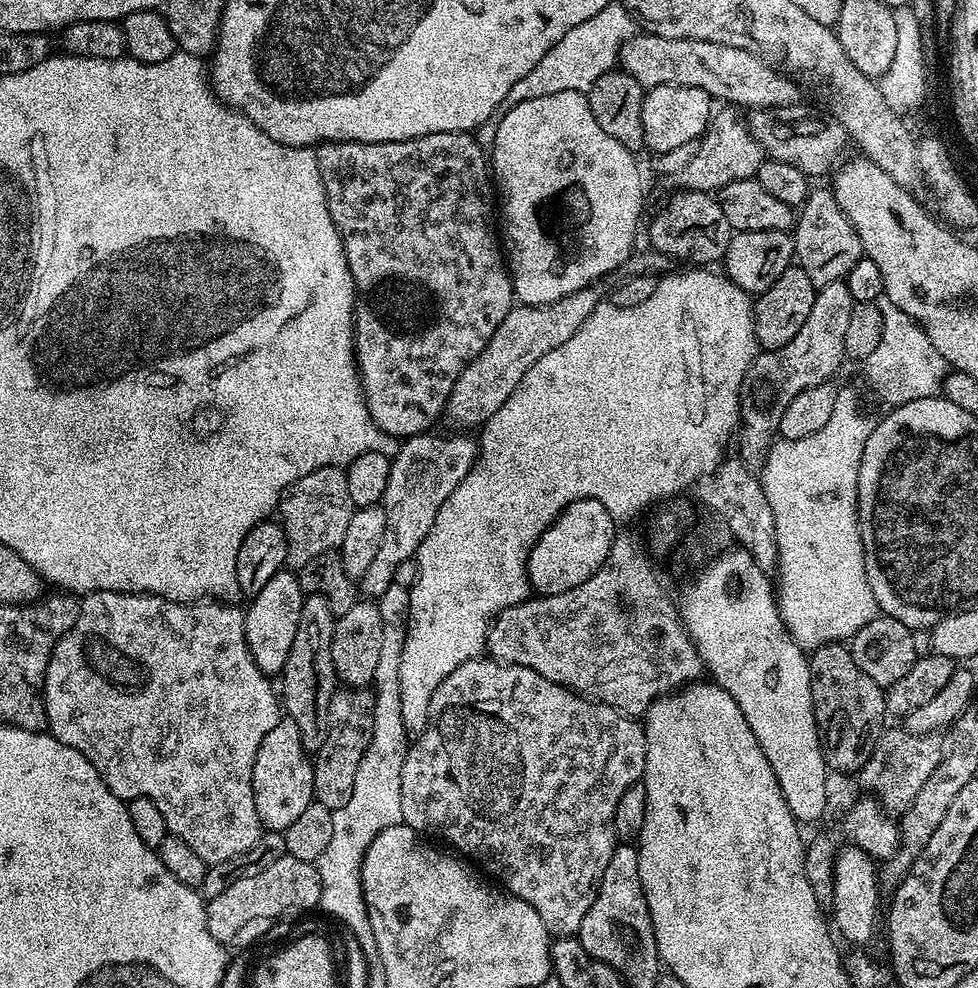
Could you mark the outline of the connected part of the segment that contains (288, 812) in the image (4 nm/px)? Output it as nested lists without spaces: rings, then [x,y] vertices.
[[[280,719],[278,726],[274,726],[274,730],[262,738],[262,746],[258,746],[258,754],[254,758],[254,806],[258,810],[261,829],[283,833],[290,822],[296,821],[304,813],[306,806],[314,803],[312,766],[313,761],[302,746],[298,726],[293,720]]]

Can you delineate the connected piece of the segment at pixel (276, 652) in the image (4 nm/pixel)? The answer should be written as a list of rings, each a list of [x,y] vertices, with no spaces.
[[[282,570],[258,590],[258,594],[247,601],[244,625],[246,640],[255,664],[267,676],[279,675],[289,657],[293,646],[295,631],[298,630],[298,619],[302,614],[302,602],[306,593],[300,585],[299,575],[292,570]]]

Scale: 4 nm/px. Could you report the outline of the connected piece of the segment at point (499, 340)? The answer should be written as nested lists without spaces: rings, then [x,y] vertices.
[[[596,286],[583,288],[553,304],[513,306],[506,314],[506,318],[502,318],[498,330],[494,330],[494,334],[488,345],[482,350],[482,354],[474,357],[462,370],[462,374],[458,374],[458,382],[454,382],[454,390],[450,390],[450,398],[444,407],[443,419],[449,420],[456,427],[453,429],[456,430],[472,430],[468,428],[474,427],[473,429],[475,429],[477,426],[483,426],[502,406],[502,402],[506,402],[506,398],[510,398],[510,394],[514,394],[518,382],[522,382],[526,370],[530,370],[530,366],[534,366],[534,362],[538,362],[538,358],[550,354],[550,350],[562,346],[562,342],[570,342],[570,338],[574,338],[578,326],[582,326],[582,322],[586,322],[586,318],[590,318],[593,310],[602,303],[602,296],[600,296],[598,288]]]

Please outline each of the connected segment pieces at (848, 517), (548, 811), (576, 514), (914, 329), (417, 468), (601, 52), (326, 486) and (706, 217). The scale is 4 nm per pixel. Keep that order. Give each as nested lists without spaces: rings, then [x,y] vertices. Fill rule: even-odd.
[[[841,387],[836,393],[834,414],[830,414],[830,422],[826,422],[826,426],[822,426],[822,430],[818,430],[806,438],[798,438],[797,440],[777,439],[772,447],[768,449],[758,473],[760,485],[766,494],[766,502],[770,502],[770,510],[774,512],[776,559],[778,561],[778,573],[780,572],[780,584],[778,580],[780,617],[784,619],[784,625],[787,626],[789,634],[805,650],[815,650],[824,644],[851,641],[855,632],[862,630],[862,626],[866,626],[866,622],[870,622],[878,615],[874,590],[870,590],[870,582],[866,574],[864,547],[862,546],[862,534],[860,533],[860,511],[856,505],[856,499],[858,498],[858,470],[862,462],[862,450],[866,450],[866,438],[870,438],[873,423],[873,417],[868,417],[860,409],[859,394],[852,388]]]
[[[495,658],[484,659],[462,662],[462,666],[458,666],[458,670],[451,672],[442,686],[434,690],[430,698],[426,730],[415,737],[402,766],[402,821],[418,833],[433,832],[434,835],[449,840],[457,853],[475,862],[489,877],[497,876],[492,878],[499,881],[513,896],[522,898],[530,906],[534,906],[534,910],[538,910],[538,918],[542,918],[553,937],[576,936],[582,918],[586,918],[586,910],[590,910],[594,902],[600,876],[606,870],[606,862],[610,862],[618,843],[614,830],[614,810],[618,810],[618,798],[622,798],[622,794],[626,794],[630,786],[641,783],[644,775],[644,725],[639,719],[626,716],[608,704],[599,703],[571,688],[563,688],[560,684],[550,682],[542,678],[542,674],[526,666],[505,664]]]
[[[579,500],[540,535],[528,555],[528,582],[536,596],[553,596],[582,586],[606,562],[618,531],[610,510],[597,500]]]
[[[880,295],[875,304],[882,314],[882,337],[863,367],[873,392],[892,408],[918,398],[941,395],[943,381],[950,371],[948,360],[935,349],[920,324],[895,306],[888,295]]]
[[[421,434],[407,437],[397,447],[395,456],[391,457],[390,482],[386,482],[386,494],[382,507],[386,514],[386,534],[382,534],[382,546],[378,546],[378,554],[374,563],[367,568],[366,574],[358,582],[358,588],[365,597],[379,598],[396,579],[398,566],[402,562],[413,559],[419,552],[426,534],[430,534],[430,526],[434,526],[434,518],[438,518],[438,510],[442,510],[442,502],[458,490],[462,478],[470,474],[476,465],[478,444],[468,434],[452,434],[456,436],[432,436]]]
[[[610,2],[594,14],[594,18],[586,18],[574,30],[566,30],[562,38],[546,55],[542,62],[522,78],[522,82],[514,82],[514,90],[510,90],[507,103],[509,105],[518,102],[526,102],[530,98],[542,98],[546,94],[558,94],[558,90],[575,88],[587,90],[602,78],[602,74],[613,71],[617,67],[620,58],[620,47],[634,34],[634,21],[626,10],[623,2]]]
[[[319,468],[296,481],[284,493],[278,509],[278,520],[288,543],[287,567],[299,570],[306,562],[314,562],[314,558],[335,553],[342,538],[346,538],[353,511],[344,468]]]
[[[676,190],[676,193],[656,212],[648,224],[648,240],[653,249],[662,252],[676,262],[688,260],[694,266],[712,266],[723,261],[730,246],[734,229],[722,214],[719,199],[711,192]]]

